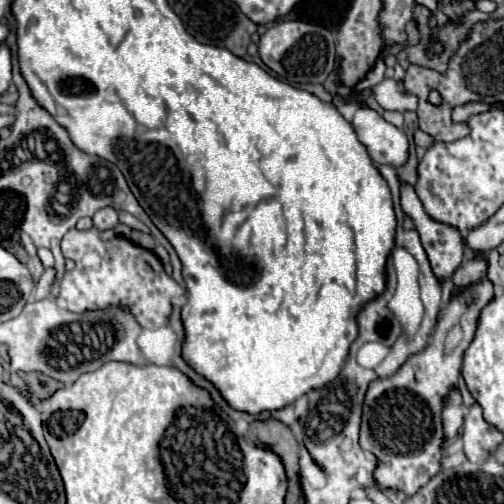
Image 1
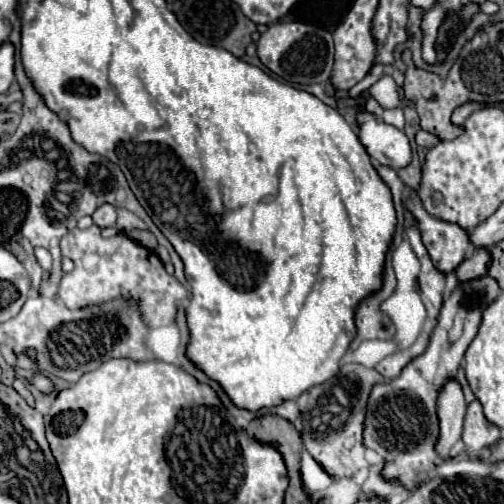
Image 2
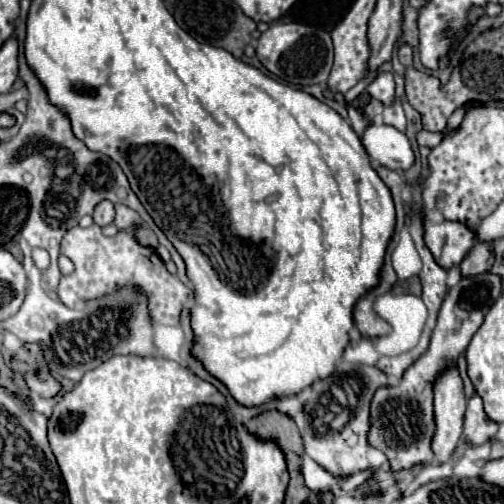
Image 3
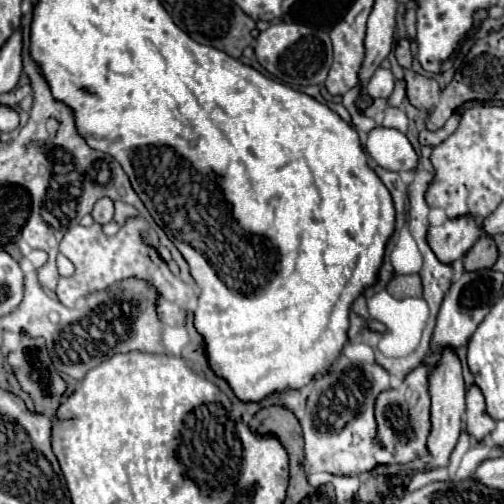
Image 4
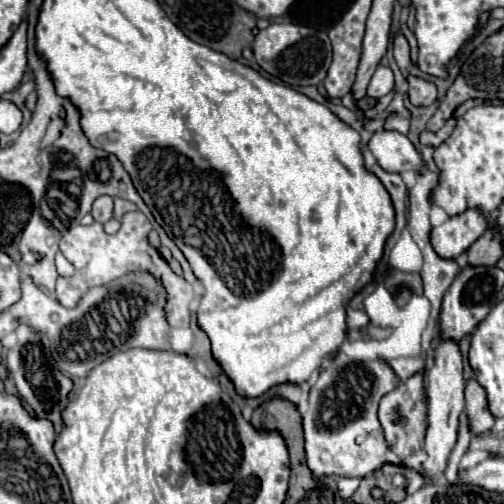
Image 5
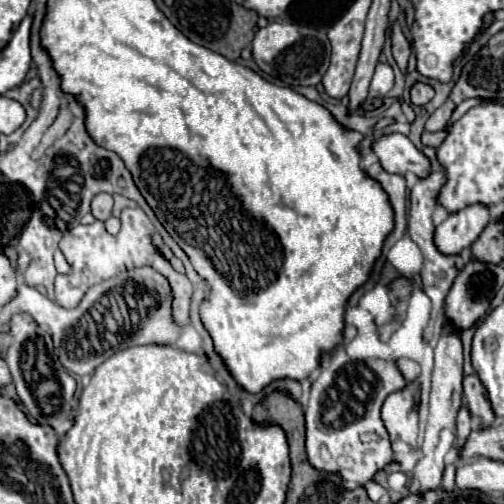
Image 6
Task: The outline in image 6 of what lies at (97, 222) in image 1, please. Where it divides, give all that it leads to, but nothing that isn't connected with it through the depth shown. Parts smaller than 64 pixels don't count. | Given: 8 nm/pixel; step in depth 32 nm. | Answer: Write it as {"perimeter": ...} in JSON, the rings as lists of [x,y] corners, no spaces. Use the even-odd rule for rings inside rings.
{"perimeter":[[[98,194],[92,200],[92,216],[100,222],[106,222],[112,216],[112,196],[110,194]]]}

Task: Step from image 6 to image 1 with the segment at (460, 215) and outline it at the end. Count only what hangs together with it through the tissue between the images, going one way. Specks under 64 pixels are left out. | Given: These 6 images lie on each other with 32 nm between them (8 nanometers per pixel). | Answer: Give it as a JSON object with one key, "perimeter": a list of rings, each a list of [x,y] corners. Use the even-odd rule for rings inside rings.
{"perimeter":[[[408,182],[400,184],[400,204],[402,204],[404,214],[414,222],[414,226],[416,226],[416,230],[420,234],[422,246],[424,246],[424,250],[428,254],[430,264],[432,264],[432,272],[436,272],[436,276],[440,276],[440,282],[446,282],[454,274],[454,270],[462,264],[462,260],[466,258],[464,238],[460,236],[460,232],[456,228],[440,224],[440,222],[434,222],[432,218],[428,218],[428,214],[424,212],[420,200],[416,198],[416,192],[414,192],[412,184],[408,184]]]}

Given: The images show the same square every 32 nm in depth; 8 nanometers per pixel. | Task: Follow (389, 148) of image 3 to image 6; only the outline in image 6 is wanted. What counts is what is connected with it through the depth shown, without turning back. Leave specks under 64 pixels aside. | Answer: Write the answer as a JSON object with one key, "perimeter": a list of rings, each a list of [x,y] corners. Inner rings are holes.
{"perimeter":[[[380,134],[374,138],[372,152],[378,156],[382,168],[392,174],[414,172],[426,176],[430,162],[428,158],[408,140],[404,134]]]}

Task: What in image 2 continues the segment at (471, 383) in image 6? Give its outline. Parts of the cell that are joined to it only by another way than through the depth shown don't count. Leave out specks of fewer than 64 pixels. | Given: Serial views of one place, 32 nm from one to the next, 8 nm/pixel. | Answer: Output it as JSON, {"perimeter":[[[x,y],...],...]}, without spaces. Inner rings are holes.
{"perimeter":[[[474,400],[468,406],[468,412],[466,412],[466,418],[464,418],[462,440],[464,440],[466,452],[474,460],[480,460],[482,448],[492,448],[500,440],[500,430],[484,418],[482,406],[480,406],[478,400]]]}

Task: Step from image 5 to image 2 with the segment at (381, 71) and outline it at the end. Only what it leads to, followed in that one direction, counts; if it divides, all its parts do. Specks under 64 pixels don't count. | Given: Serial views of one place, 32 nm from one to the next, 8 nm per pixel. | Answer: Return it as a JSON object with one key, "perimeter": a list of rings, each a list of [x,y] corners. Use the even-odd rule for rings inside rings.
{"perimeter":[[[382,76],[372,88],[370,94],[376,98],[376,102],[382,108],[404,108],[408,100],[398,92],[396,82],[390,76]]]}

